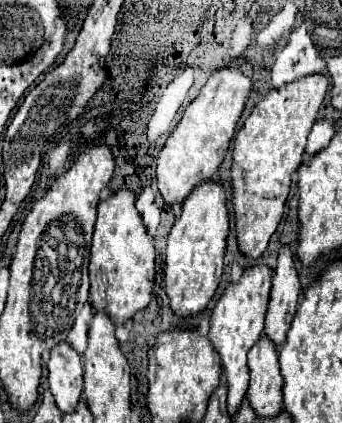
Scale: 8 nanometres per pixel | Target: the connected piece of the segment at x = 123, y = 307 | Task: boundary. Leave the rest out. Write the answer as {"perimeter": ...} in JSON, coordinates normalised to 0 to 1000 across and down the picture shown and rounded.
{"perimeter":[[[342,452],[289,480],[260,603],[260,702],[278,740],[307,740],[336,768],[365,768],[442,712],[453,669],[453,574],[418,537],[383,452]]]}

